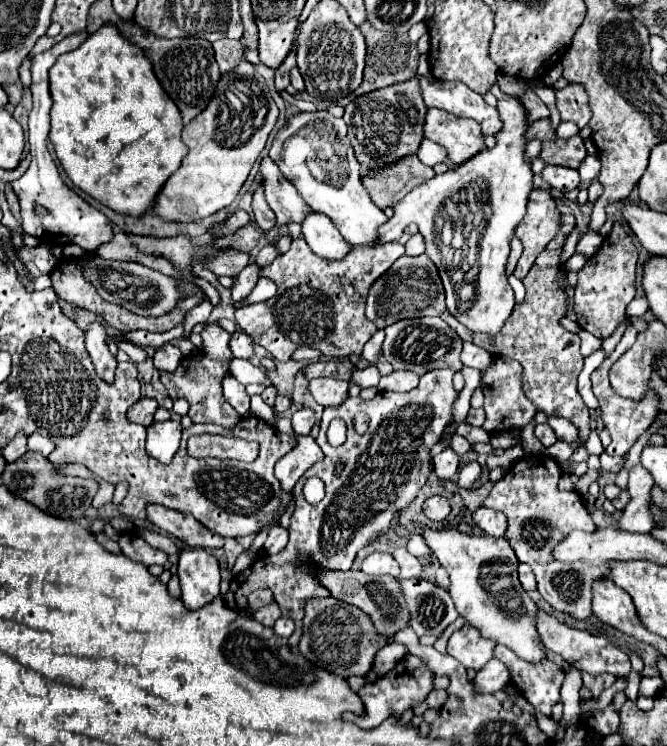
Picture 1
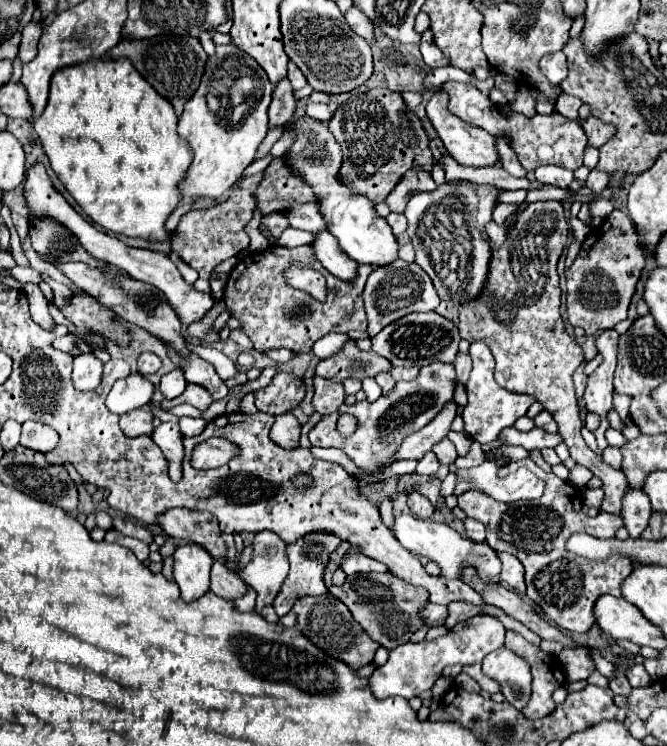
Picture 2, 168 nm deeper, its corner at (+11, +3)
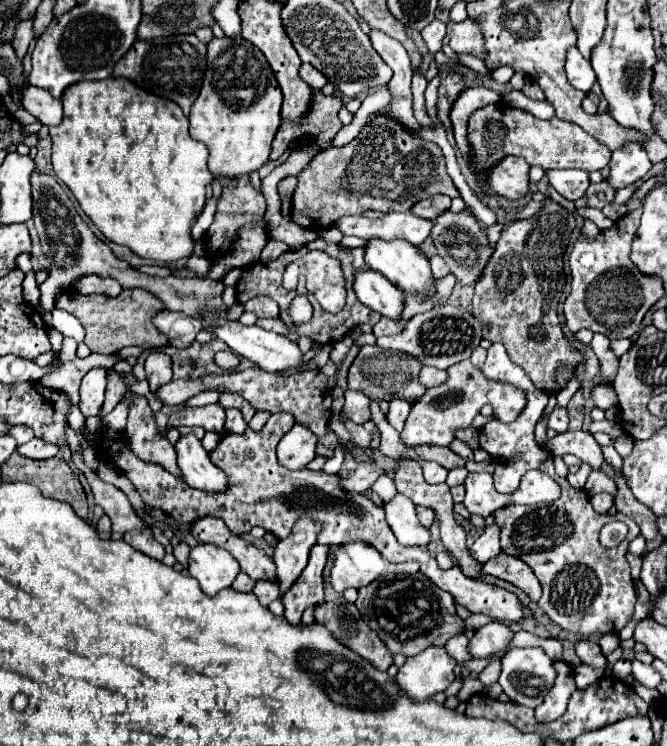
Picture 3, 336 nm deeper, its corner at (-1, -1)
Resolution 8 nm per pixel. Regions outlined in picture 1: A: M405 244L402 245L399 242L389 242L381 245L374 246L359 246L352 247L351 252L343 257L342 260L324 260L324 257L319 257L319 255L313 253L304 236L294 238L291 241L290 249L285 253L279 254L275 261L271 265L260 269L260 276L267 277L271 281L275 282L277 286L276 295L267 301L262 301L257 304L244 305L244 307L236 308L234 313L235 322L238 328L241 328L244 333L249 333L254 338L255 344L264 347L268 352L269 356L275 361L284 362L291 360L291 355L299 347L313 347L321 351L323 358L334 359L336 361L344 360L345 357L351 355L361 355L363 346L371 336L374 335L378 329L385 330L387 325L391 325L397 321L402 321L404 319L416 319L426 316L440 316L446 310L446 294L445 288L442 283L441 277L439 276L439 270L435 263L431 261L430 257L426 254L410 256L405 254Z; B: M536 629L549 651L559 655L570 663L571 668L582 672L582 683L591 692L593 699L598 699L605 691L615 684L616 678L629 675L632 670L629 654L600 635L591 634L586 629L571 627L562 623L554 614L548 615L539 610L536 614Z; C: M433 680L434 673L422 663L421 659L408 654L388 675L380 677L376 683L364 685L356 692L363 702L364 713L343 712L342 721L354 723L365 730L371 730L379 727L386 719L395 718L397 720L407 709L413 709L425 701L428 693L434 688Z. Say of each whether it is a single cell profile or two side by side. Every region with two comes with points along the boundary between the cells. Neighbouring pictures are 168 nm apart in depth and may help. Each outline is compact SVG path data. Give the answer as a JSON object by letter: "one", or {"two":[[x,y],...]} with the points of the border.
{"A":{"two":[[404,254],[399,256],[372,283],[367,291],[365,315],[378,328]]},"B":{"two":[[582,672],[587,672],[590,675],[609,672],[615,678]]},"C":"one"}

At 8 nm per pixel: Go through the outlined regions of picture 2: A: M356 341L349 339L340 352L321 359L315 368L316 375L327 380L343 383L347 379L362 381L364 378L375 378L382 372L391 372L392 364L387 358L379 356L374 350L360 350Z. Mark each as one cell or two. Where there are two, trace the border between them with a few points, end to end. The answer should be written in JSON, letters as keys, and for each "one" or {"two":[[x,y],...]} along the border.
{"A":"one"}

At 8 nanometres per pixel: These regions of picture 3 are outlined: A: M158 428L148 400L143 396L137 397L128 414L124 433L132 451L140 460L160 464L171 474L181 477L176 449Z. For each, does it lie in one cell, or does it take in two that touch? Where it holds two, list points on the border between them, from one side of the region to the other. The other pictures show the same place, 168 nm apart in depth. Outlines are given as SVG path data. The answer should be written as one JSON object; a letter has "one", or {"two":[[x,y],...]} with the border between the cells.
{"A":"one"}

